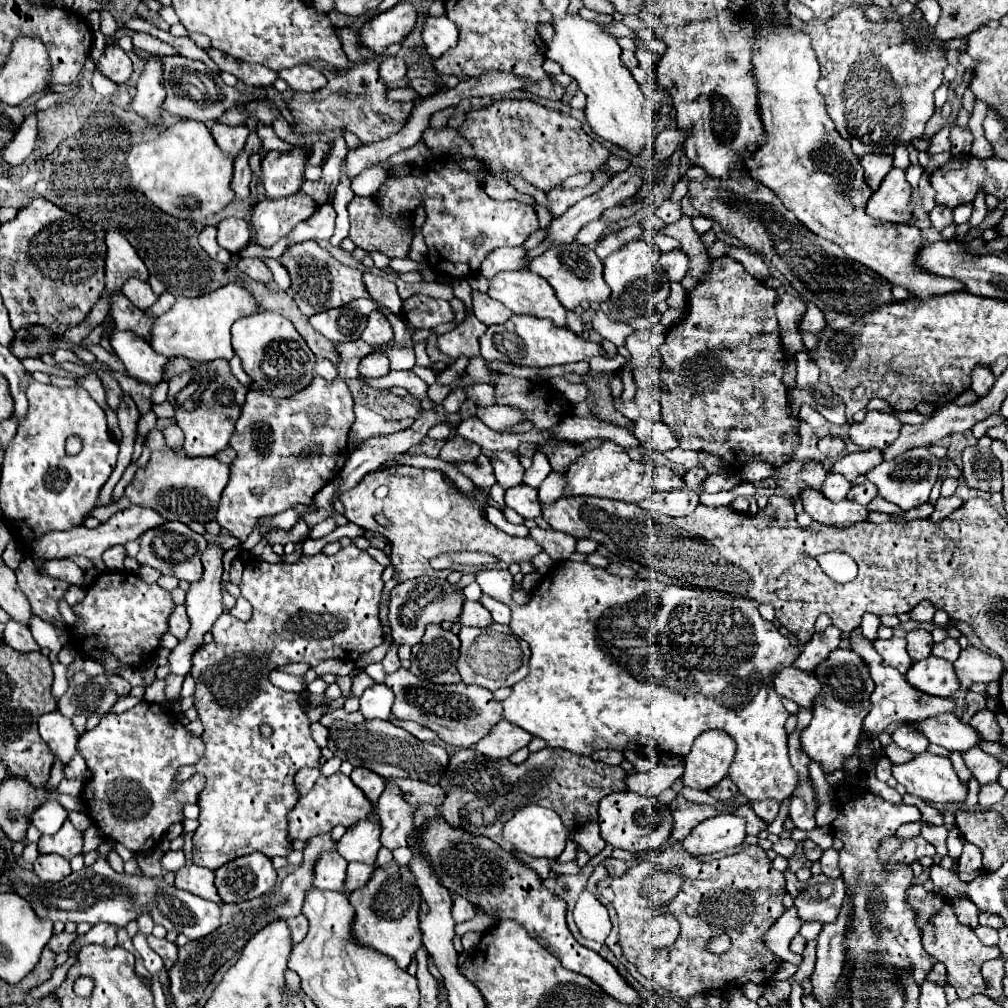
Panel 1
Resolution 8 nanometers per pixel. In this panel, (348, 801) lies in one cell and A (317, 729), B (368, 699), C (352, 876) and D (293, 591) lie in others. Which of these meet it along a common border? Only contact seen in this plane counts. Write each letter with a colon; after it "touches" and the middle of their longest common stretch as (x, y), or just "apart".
A: apart
B: apart
C: apart
D: touches (287, 815)

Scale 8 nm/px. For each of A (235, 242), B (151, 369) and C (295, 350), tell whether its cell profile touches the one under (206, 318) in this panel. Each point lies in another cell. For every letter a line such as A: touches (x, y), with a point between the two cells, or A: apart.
A: apart
B: touches (157, 351)
C: touches (231, 327)

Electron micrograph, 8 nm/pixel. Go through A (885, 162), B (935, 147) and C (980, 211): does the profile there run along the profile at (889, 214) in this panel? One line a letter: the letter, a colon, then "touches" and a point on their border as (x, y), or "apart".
A: touches (883, 179)
B: apart
C: apart

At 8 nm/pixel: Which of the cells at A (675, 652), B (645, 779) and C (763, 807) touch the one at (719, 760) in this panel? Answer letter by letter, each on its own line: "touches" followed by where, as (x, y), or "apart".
A: touches (720, 731)
B: touches (683, 767)
C: apart

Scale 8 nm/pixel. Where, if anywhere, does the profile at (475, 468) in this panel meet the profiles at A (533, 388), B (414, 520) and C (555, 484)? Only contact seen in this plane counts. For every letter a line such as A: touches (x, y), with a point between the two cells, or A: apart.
A: apart
B: touches (481, 487)
C: apart

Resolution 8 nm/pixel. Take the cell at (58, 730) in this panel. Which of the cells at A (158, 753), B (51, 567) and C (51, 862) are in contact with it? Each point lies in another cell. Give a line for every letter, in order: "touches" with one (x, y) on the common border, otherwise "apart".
A: touches (76, 743)
B: apart
C: apart

